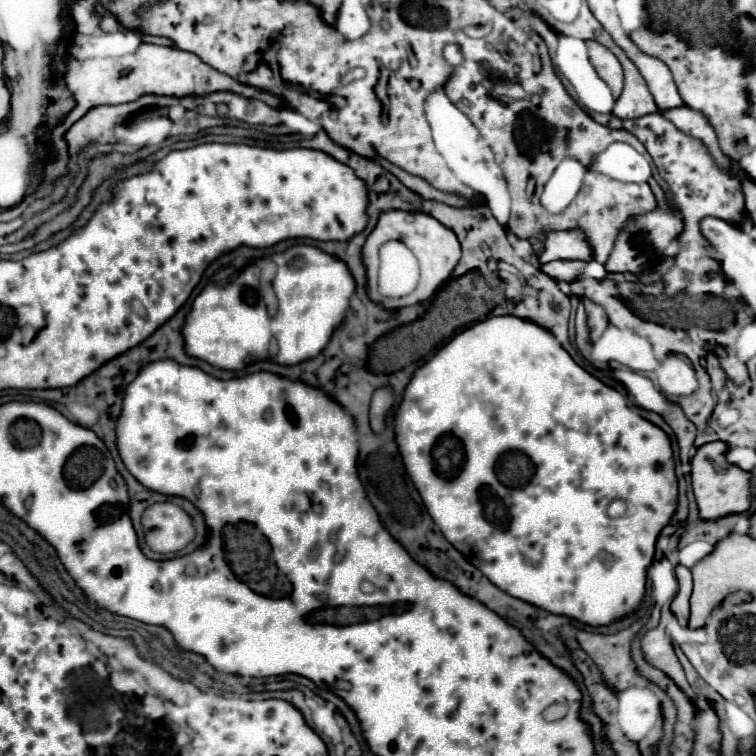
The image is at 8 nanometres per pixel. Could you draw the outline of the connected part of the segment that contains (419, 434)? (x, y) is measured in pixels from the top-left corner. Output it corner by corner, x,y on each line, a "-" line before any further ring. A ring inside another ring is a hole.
497,316
455,334
443,348
435,352
431,360
413,372
403,396
405,398
401,400
393,418
393,432
407,474
411,476
413,486
417,488
431,520
439,526
443,536
495,586
547,612
563,614
591,626
605,626
639,608
645,596
647,568
655,554
655,540
663,526
669,524
677,508
677,478
667,434
641,418
625,394
605,386
581,366
577,366
573,358
561,348
557,338
545,328
517,316
-
613,500
623,500
627,504
627,514
611,518
607,508

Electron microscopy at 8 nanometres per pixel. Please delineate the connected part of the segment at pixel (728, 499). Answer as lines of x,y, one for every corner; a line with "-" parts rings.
709,442
697,448
697,454
691,458
691,486
699,508
701,520
717,520
729,514
739,514
749,508
749,480
751,474
731,466
725,460
727,446
725,442

